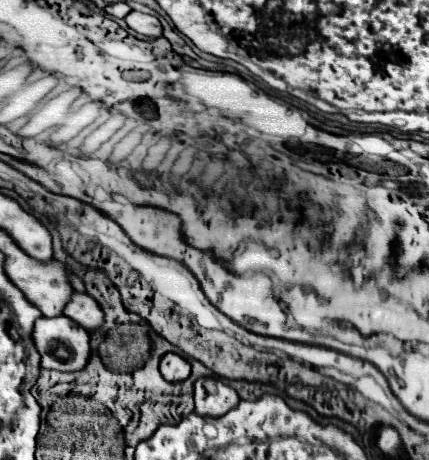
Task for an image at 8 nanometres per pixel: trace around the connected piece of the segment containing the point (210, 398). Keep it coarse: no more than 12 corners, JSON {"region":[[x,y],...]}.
{"region":[[212,376],[194,382],[194,412],[224,416],[240,402]]}

